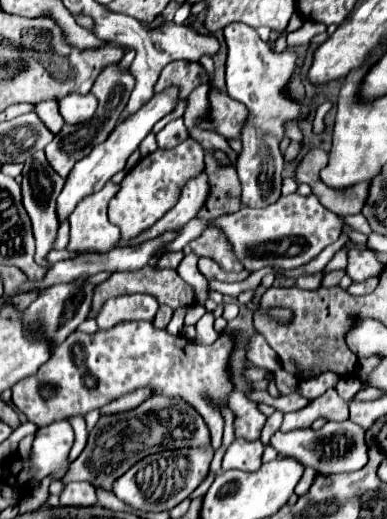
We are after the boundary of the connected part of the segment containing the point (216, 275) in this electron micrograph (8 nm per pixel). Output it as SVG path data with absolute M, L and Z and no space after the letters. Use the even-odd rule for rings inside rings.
M205 257L199 259L199 271L207 279L217 279L217 281L225 281L225 283L237 283L237 281L243 281L243 279L247 279L251 275L251 271L241 271L241 273L223 271L213 259L205 259Z

